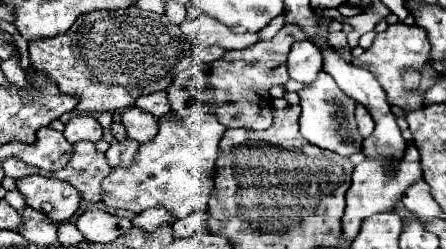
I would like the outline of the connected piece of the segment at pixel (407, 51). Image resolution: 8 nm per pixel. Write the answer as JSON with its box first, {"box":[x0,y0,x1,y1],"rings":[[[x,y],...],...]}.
{"box":[350,24,430,112],"rings":[[[390,24],[386,32],[380,32],[376,38],[374,38],[374,44],[364,50],[362,56],[358,58],[352,58],[350,62],[372,72],[376,76],[376,80],[380,82],[380,86],[384,88],[386,92],[386,100],[388,104],[396,104],[400,106],[404,112],[410,112],[410,110],[416,110],[423,105],[424,98],[420,91],[406,92],[404,90],[404,84],[402,84],[402,74],[400,70],[402,68],[416,68],[420,70],[430,58],[430,44],[428,44],[428,36],[424,32],[424,28],[420,26],[406,26],[406,24]]]}

